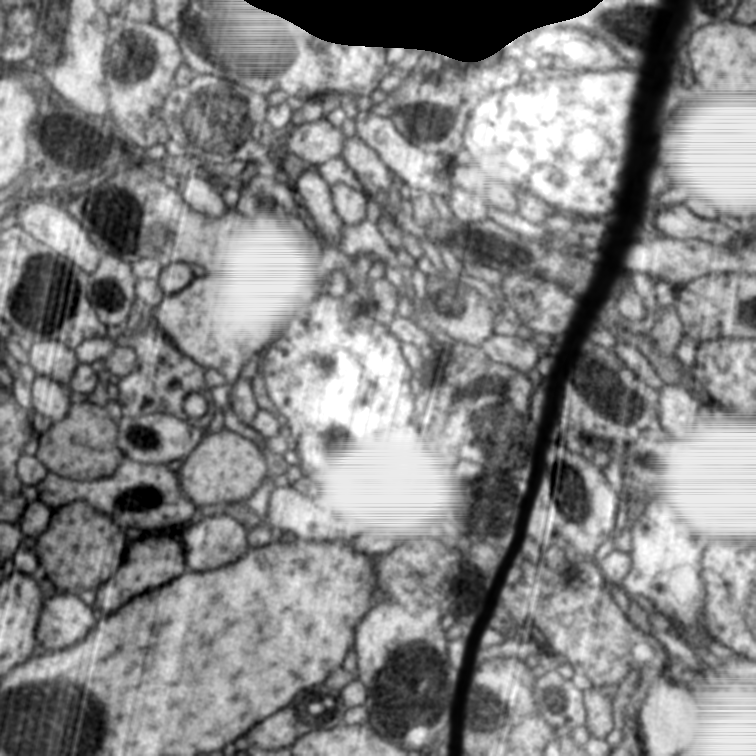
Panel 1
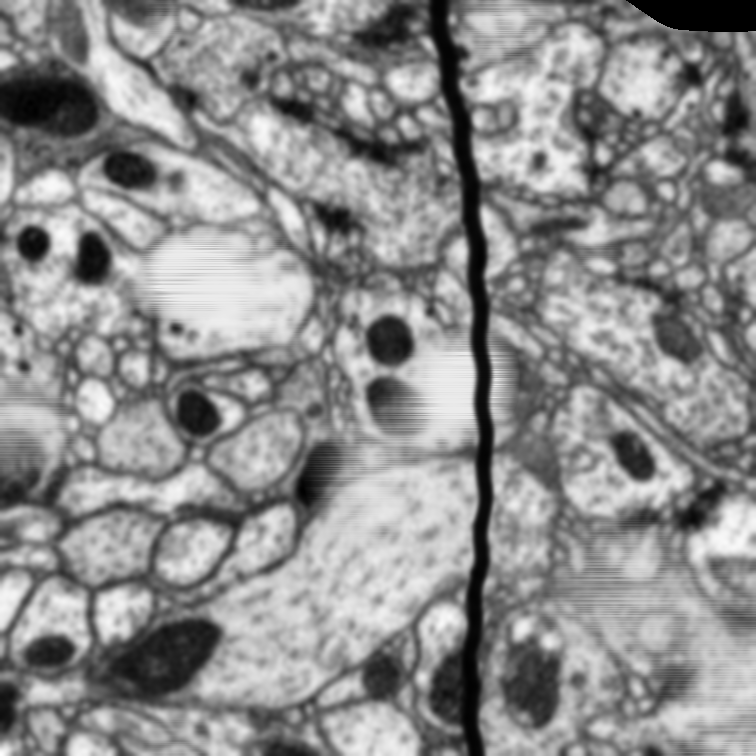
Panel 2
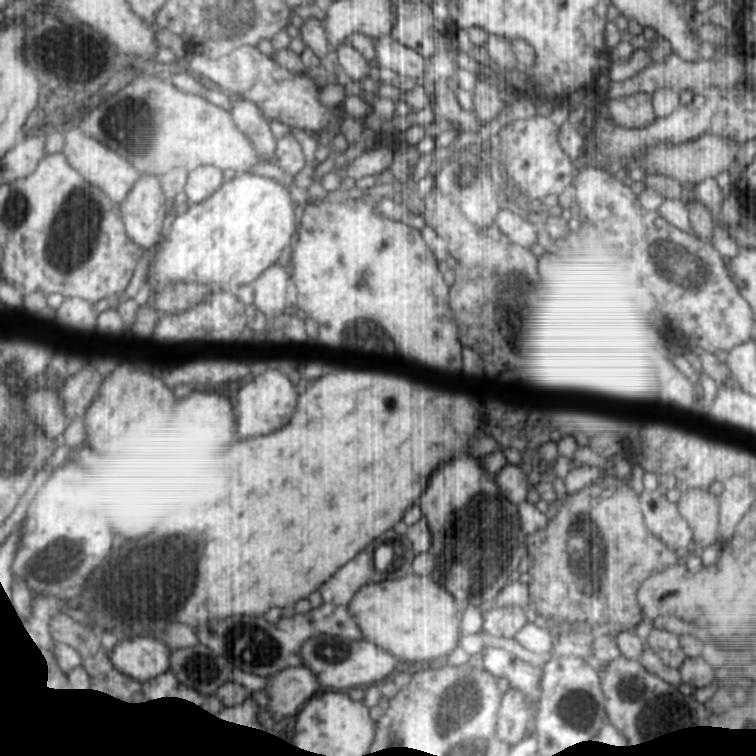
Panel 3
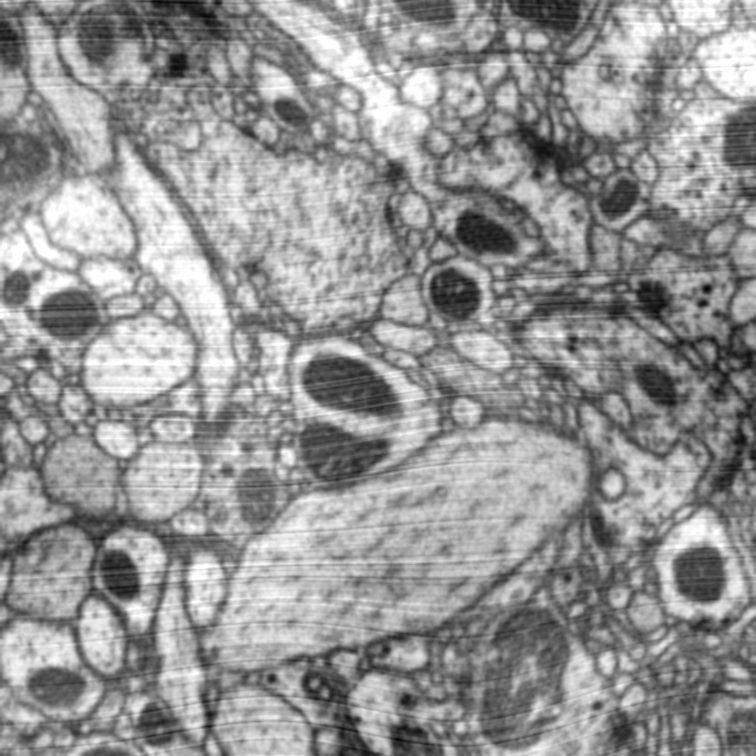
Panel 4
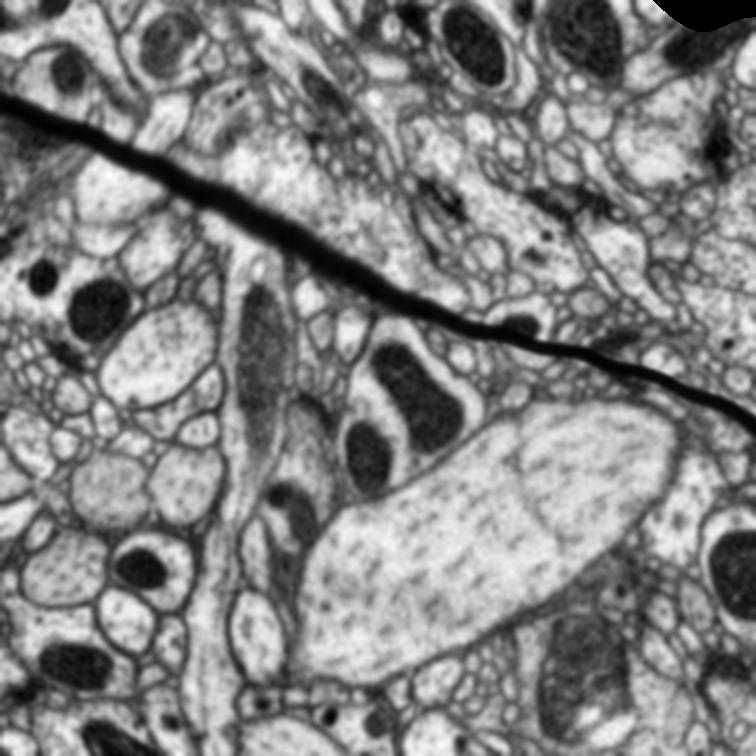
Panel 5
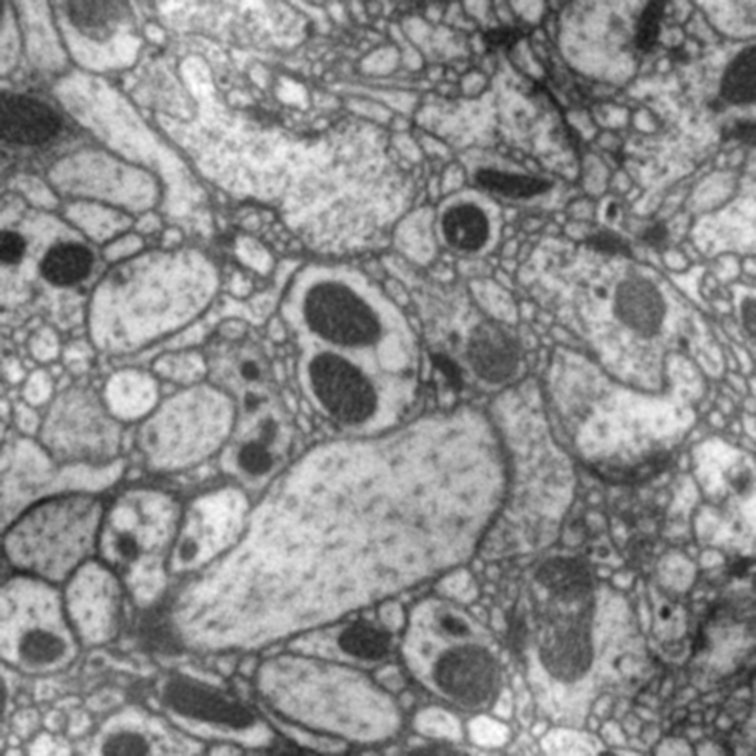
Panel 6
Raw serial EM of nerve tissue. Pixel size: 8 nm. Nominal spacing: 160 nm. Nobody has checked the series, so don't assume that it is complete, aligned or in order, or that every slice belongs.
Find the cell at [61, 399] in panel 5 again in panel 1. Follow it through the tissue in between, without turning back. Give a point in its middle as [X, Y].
[51, 360]

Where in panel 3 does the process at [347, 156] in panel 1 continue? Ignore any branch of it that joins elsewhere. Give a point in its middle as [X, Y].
[393, 57]

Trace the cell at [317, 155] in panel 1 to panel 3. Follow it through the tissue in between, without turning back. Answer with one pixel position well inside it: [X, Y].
[374, 16]

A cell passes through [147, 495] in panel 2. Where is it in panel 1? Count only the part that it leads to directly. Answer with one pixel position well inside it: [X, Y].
[145, 497]

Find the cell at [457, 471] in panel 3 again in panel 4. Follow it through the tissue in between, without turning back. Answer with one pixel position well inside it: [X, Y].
[389, 716]

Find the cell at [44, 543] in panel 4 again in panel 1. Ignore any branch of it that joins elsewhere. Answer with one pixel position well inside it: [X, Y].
[82, 548]

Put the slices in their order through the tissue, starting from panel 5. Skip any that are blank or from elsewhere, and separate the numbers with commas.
5, 4, 6, 2, 3, 1

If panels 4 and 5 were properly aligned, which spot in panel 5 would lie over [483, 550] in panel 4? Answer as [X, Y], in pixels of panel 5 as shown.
[510, 562]

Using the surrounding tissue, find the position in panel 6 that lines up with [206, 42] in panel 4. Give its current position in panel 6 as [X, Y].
[197, 20]

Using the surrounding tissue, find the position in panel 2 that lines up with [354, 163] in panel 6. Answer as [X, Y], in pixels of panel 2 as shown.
[408, 177]

